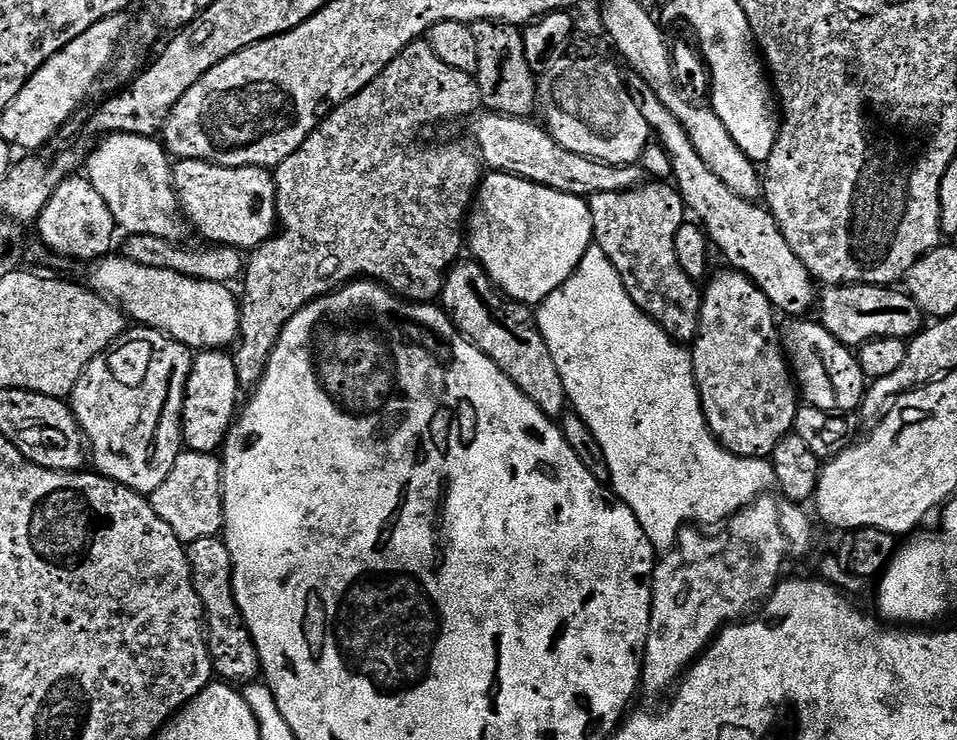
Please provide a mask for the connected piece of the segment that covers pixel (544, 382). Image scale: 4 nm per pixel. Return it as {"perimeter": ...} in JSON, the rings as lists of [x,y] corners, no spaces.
{"perimeter":[[[457,263],[444,281],[444,311],[451,315],[458,331],[474,347],[482,350],[482,354],[486,354],[486,358],[490,358],[490,362],[494,362],[494,366],[498,366],[498,370],[502,370],[502,374],[506,374],[506,378],[510,378],[510,382],[514,382],[514,386],[518,386],[542,414],[559,421],[569,411],[568,395],[566,386],[562,386],[562,374],[558,374],[558,366],[554,366],[550,346],[546,346],[546,338],[540,333],[535,311],[504,295],[482,265],[464,263]]]}

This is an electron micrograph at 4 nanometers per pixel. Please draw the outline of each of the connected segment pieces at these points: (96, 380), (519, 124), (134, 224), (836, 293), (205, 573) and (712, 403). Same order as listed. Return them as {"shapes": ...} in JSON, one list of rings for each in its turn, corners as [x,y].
{"shapes":[[[[136,326],[124,335],[102,356],[96,356],[74,386],[70,407],[80,429],[84,431],[90,460],[95,471],[108,480],[118,482],[141,494],[151,494],[166,482],[176,459],[182,451],[180,415],[184,409],[184,391],[192,372],[193,353],[184,344],[154,328]]],[[[484,114],[476,122],[472,132],[476,135],[475,147],[478,149],[479,159],[493,172],[521,176],[523,180],[541,184],[550,190],[585,198],[611,192],[626,192],[641,183],[642,172],[639,167],[613,166],[603,164],[600,160],[591,160],[582,154],[574,154],[557,144],[555,136],[541,125],[540,129],[538,125],[531,124],[531,119]]],[[[119,134],[109,135],[92,152],[92,157],[87,157],[86,179],[102,194],[102,202],[110,206],[110,214],[116,219],[125,233],[133,236],[153,236],[163,240],[180,242],[187,232],[190,232],[190,225],[180,210],[180,200],[176,197],[176,187],[172,181],[173,161],[159,139],[151,136],[122,136]]],[[[841,284],[828,286],[819,293],[818,323],[845,345],[856,350],[869,340],[898,338],[907,341],[925,327],[924,311],[913,302],[907,291],[878,284]]],[[[220,536],[198,538],[188,548],[188,561],[192,563],[194,590],[206,613],[208,653],[212,659],[213,673],[221,681],[233,686],[247,686],[262,676],[258,650],[254,638],[238,610],[232,585],[232,555]]],[[[735,270],[720,272],[707,281],[700,302],[700,325],[691,345],[692,365],[700,395],[700,405],[714,438],[730,454],[742,458],[771,457],[774,446],[796,427],[798,389],[790,363],[780,344],[778,313],[748,276]]]]}

